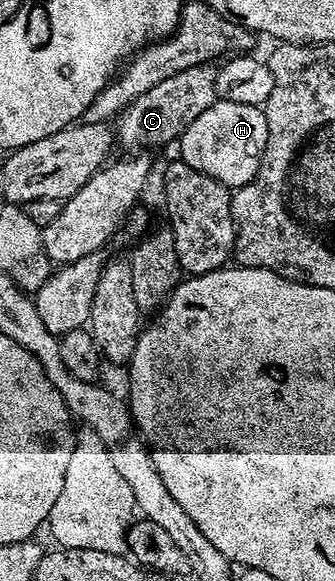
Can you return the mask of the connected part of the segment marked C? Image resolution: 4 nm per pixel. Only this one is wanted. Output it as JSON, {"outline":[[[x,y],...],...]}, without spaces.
{"outline":[[[212,65],[191,67],[169,78],[160,80],[153,88],[139,96],[133,104],[122,111],[115,122],[115,138],[126,146],[127,151],[153,152],[156,146],[169,146],[180,139],[191,124],[195,124],[202,112],[207,112],[218,101],[217,73]]]}

